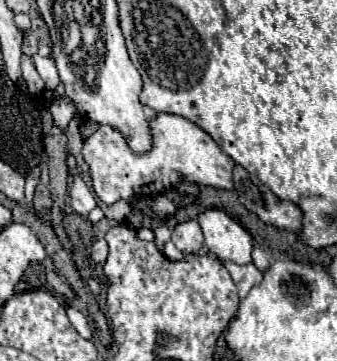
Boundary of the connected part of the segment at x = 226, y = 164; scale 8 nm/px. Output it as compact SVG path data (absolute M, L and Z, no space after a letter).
M157 114L153 120L149 120L149 128L153 132L153 146L141 154L131 152L123 134L105 124L83 140L81 154L89 164L93 190L105 204L113 204L121 198L129 200L133 194L155 198L163 194L163 188L173 190L179 186L179 182L191 182L201 188L213 186L233 190L231 170L235 162L197 124L175 114Z

